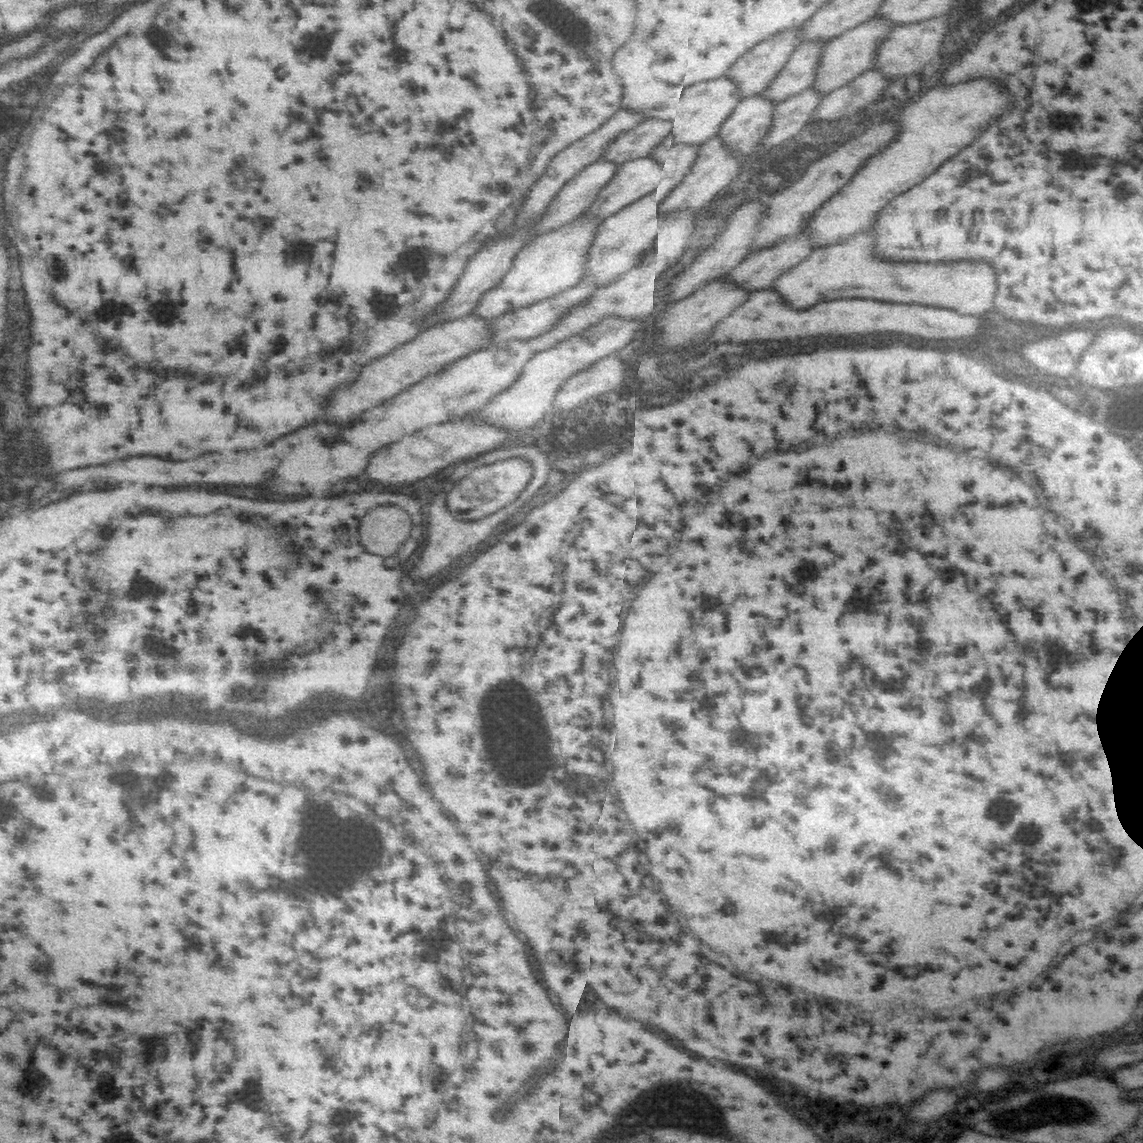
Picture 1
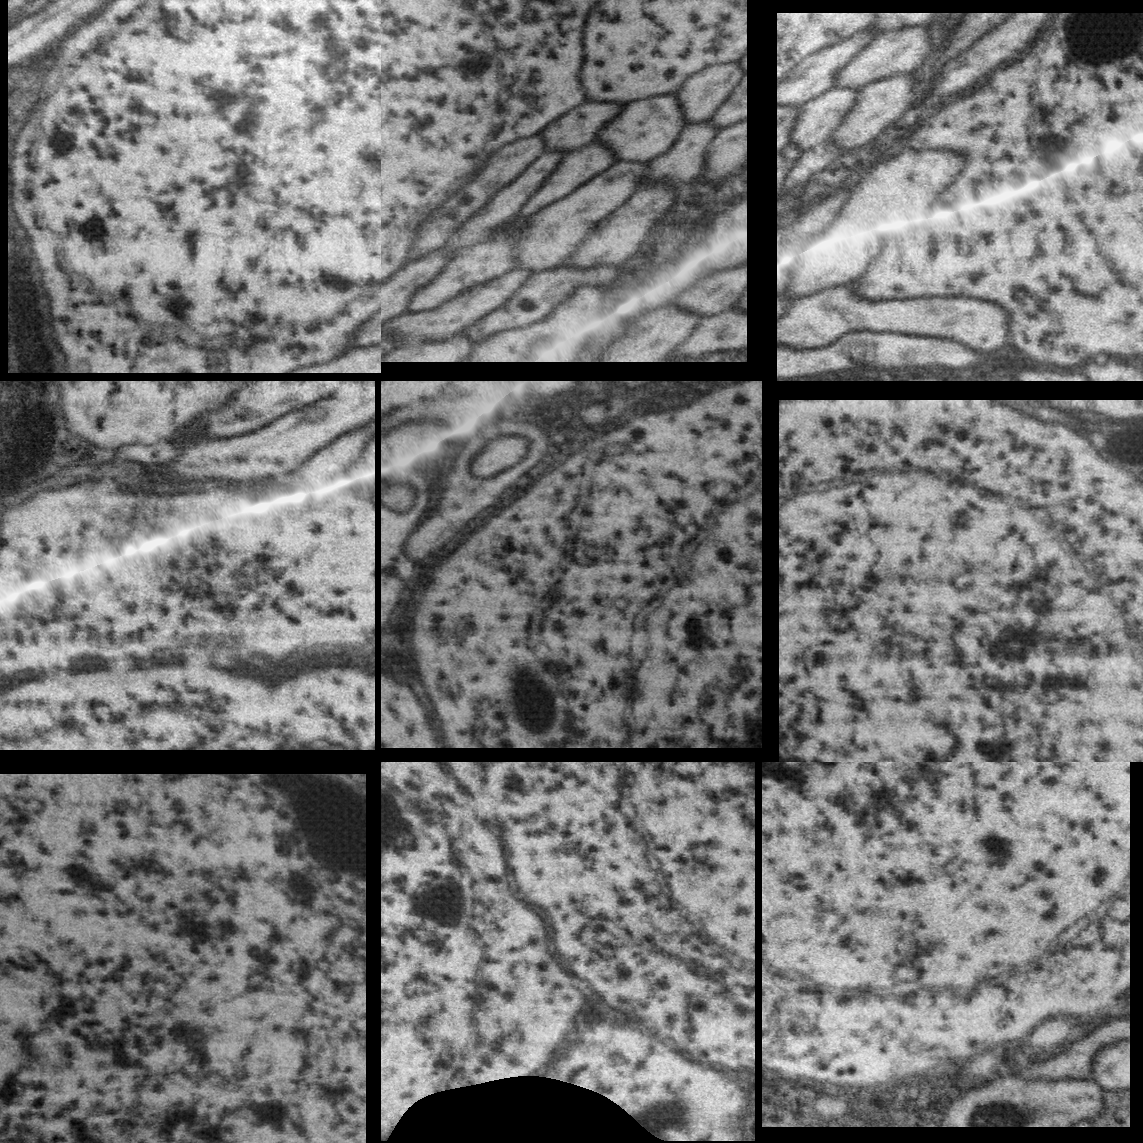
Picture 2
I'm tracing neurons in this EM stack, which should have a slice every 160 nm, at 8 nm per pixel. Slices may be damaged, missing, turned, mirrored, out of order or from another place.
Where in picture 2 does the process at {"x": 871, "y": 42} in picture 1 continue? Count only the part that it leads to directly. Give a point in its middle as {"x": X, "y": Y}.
{"x": 818, "y": 119}

